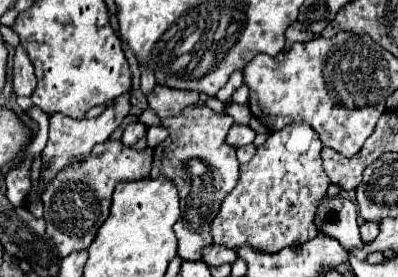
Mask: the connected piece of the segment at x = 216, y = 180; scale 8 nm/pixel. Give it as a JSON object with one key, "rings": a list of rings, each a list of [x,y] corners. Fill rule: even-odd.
{"rings":[[[207,106],[185,108],[183,114],[161,120],[161,126],[169,130],[169,136],[153,148],[153,166],[149,178],[165,176],[173,180],[181,198],[181,216],[175,222],[175,234],[179,240],[179,256],[183,260],[201,260],[203,248],[213,244],[211,222],[219,212],[225,196],[239,182],[239,162],[235,148],[225,144],[225,136],[233,124],[229,114],[215,114]],[[189,160],[201,160],[207,166],[207,172],[195,176],[187,170]]]}

